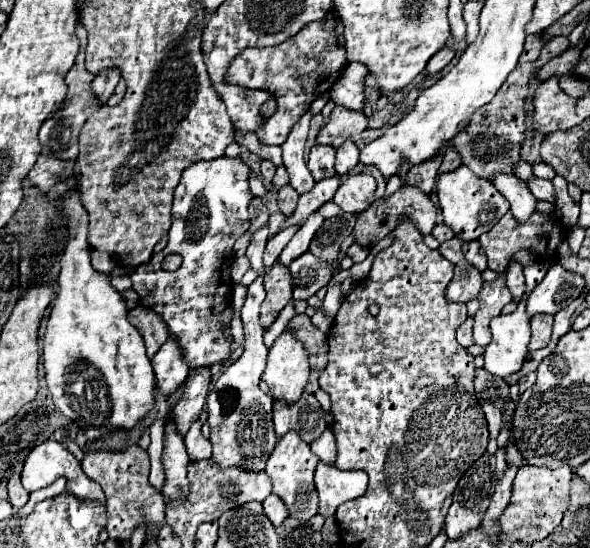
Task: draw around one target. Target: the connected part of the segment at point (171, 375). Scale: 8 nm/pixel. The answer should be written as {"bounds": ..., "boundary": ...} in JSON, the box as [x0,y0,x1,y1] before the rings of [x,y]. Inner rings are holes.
{"bounds":[152,338,190,396],"boundary":[[[170,338],[152,358],[152,368],[156,374],[156,386],[164,396],[174,394],[190,374],[190,368],[182,364],[182,352],[178,352],[178,344],[174,344]]]}

